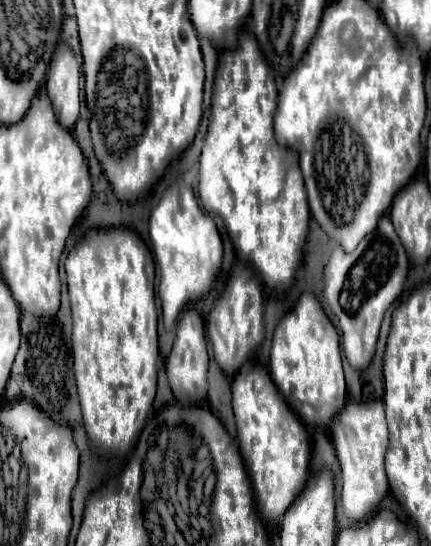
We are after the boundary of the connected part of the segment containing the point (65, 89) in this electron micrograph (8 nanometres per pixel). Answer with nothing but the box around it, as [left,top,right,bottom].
[45,42,79,128]

